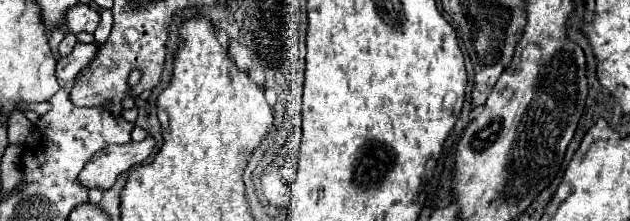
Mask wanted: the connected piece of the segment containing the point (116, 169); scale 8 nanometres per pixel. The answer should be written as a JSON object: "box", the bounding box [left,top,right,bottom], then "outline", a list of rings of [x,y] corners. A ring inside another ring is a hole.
{"box":[79,135,155,189],"outline":[[[151,135],[143,141],[131,141],[127,145],[109,145],[107,149],[91,157],[91,161],[79,173],[79,181],[89,189],[93,187],[109,189],[123,171],[143,163],[153,153],[153,149],[155,139]]]}

